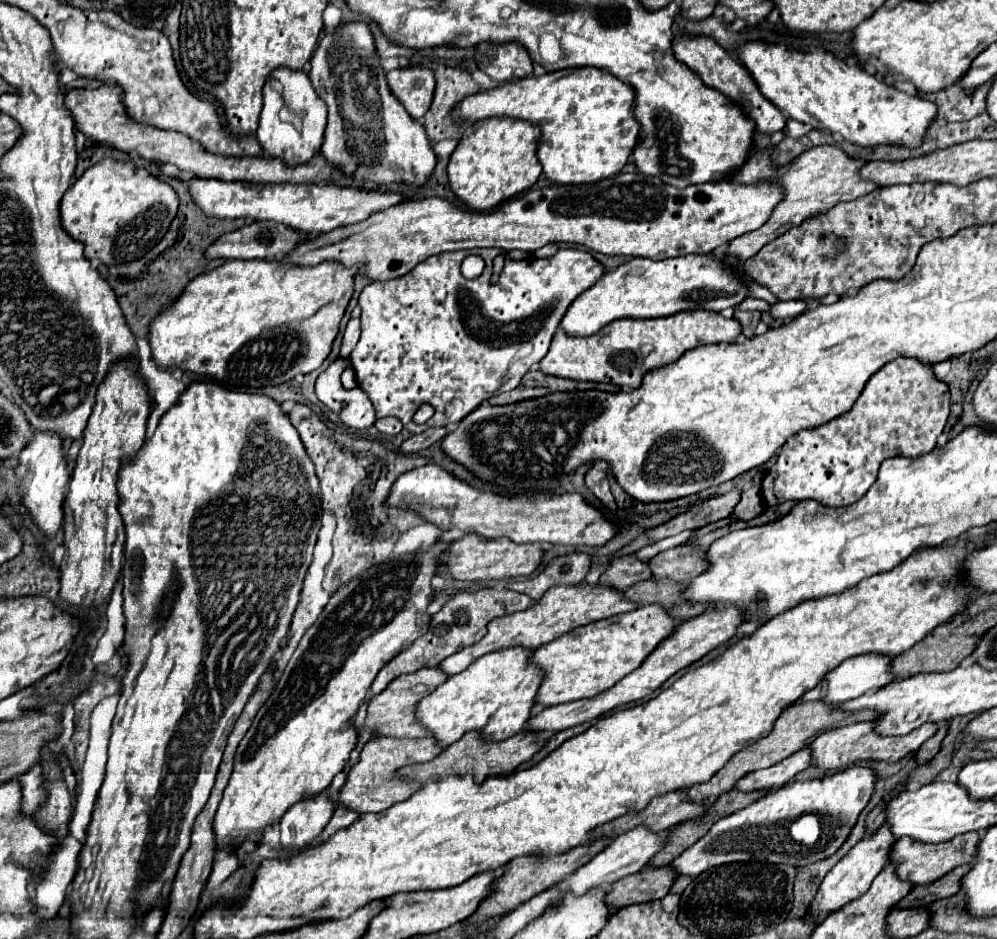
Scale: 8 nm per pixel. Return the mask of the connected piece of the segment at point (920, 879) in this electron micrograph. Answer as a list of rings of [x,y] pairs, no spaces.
[[[968,832],[968,834],[956,836],[954,840],[944,842],[944,844],[922,844],[922,842],[912,842],[912,838],[898,838],[892,844],[888,860],[896,866],[896,874],[900,880],[910,882],[910,884],[928,884],[928,882],[934,882],[936,878],[944,876],[954,866],[970,864],[972,850],[976,848],[978,840],[980,840],[978,832]]]

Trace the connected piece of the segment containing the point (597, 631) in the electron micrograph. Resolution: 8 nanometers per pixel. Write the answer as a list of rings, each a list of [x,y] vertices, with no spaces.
[[[646,606],[574,628],[568,634],[536,648],[530,662],[544,672],[544,680],[534,702],[550,708],[600,694],[604,688],[614,686],[620,678],[636,670],[656,644],[676,628],[676,624],[678,622],[668,616],[662,606]]]

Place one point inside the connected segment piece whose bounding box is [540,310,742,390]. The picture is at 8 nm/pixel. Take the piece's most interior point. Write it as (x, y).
(614, 352)

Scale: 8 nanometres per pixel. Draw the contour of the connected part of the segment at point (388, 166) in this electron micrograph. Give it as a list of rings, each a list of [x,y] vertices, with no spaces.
[[[348,22],[338,26],[334,34],[324,36],[310,60],[310,80],[318,96],[328,106],[328,126],[322,144],[322,154],[338,168],[342,174],[352,176],[358,182],[372,182],[376,186],[386,186],[394,182],[424,186],[434,172],[436,156],[430,148],[430,140],[422,124],[416,124],[406,108],[390,94],[386,84],[386,74],[380,68],[380,60],[374,50],[372,32],[366,22]]]

